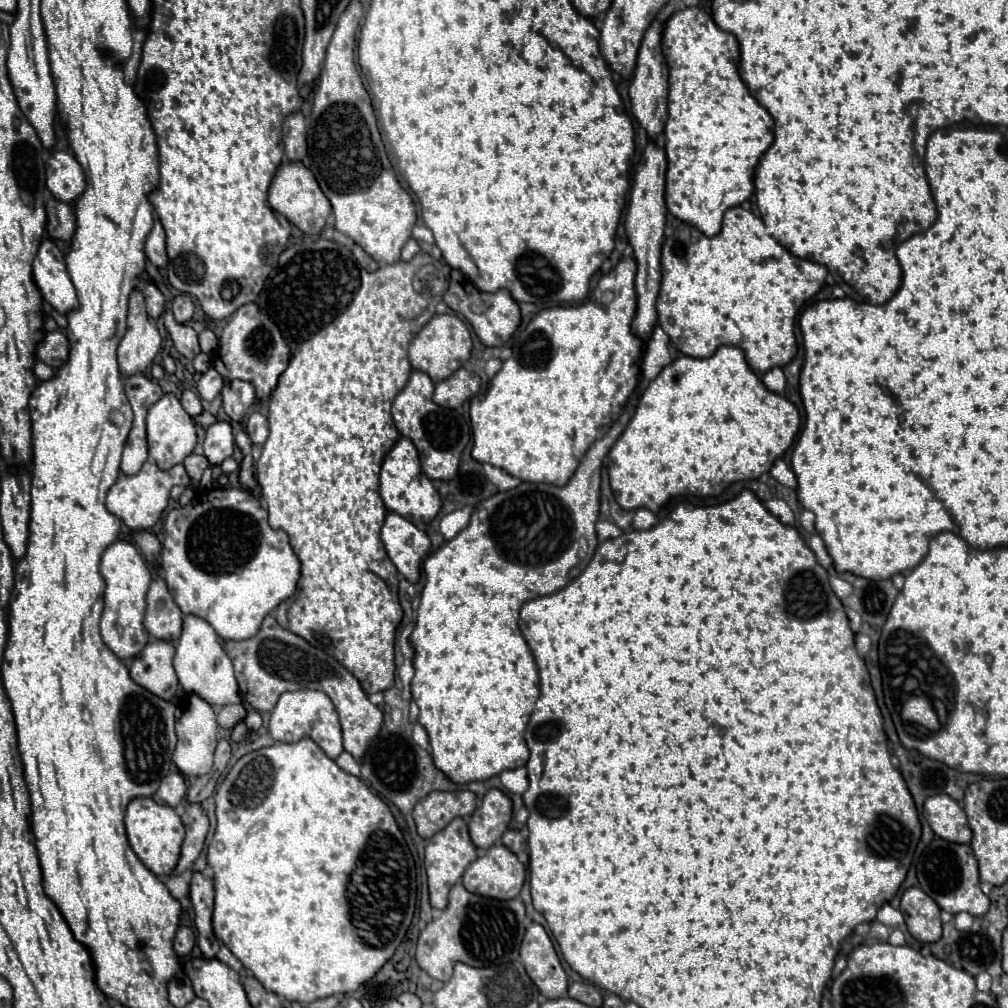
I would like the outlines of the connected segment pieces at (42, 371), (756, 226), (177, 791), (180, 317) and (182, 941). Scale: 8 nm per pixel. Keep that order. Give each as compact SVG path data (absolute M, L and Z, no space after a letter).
M37 361L37 363L33 365L33 375L35 375L39 381L47 381L47 379L51 379L51 377L55 375L55 371L53 371L49 365L45 365L43 361Z
M731 207L725 213L723 227L715 237L705 237L693 225L681 223L663 243L661 267L663 281L657 297L659 327L669 335L673 347L689 357L711 357L717 347L733 345L745 353L749 367L759 375L773 367L783 367L795 357L795 315L823 287L827 277L823 265L791 255L765 231L761 217L743 207Z
M171 773L167 775L157 793L153 795L153 799L159 803L159 805L169 805L169 807L177 807L183 799L185 799L185 793L187 793L187 785L185 785L185 779L179 775L179 773Z
M177 295L173 299L173 307L171 309L173 309L173 315L175 315L177 323L187 323L193 317L195 305L193 305L193 301L191 301L189 295Z
M179 927L177 933L175 933L175 937L173 937L173 949L175 949L175 953L179 957L185 957L185 955L191 953L193 945L195 945L195 933L193 933L193 929Z

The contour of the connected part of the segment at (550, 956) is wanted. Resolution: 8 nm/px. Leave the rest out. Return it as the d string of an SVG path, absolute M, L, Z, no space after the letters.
M531 923L521 943L521 961L527 975L547 999L567 995L567 975L559 963L555 947L539 923Z

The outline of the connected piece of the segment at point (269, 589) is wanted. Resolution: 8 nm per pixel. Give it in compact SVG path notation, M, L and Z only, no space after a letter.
M243 489L199 491L185 507L171 509L165 517L161 567L183 615L205 619L225 641L251 639L265 615L295 593L301 575L287 535L269 527L259 499Z

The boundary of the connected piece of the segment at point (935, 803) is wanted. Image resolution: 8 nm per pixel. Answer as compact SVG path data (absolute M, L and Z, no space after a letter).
M931 795L925 801L923 817L931 825L931 829L947 841L953 843L969 843L971 841L971 829L967 825L967 815L959 807L955 799L949 795Z

